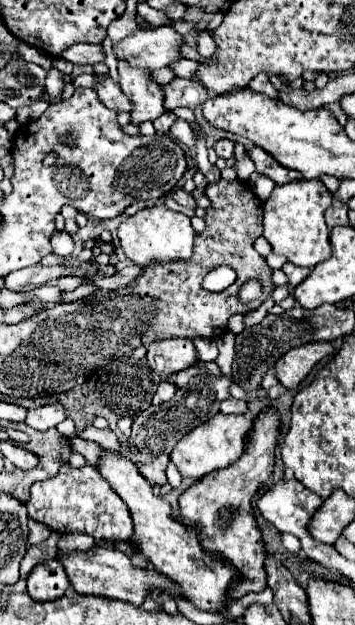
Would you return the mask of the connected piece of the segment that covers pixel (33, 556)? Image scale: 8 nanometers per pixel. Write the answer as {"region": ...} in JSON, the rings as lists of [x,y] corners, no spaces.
{"region":[[[51,533],[43,543],[31,545],[27,549],[25,559],[21,561],[21,579],[27,579],[27,575],[31,573],[31,569],[37,563],[43,563],[43,561],[49,561],[49,559],[57,557],[57,541],[59,541],[59,535]]]}

